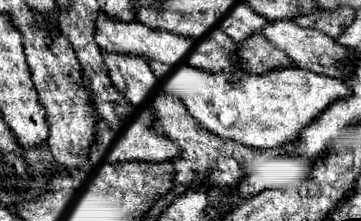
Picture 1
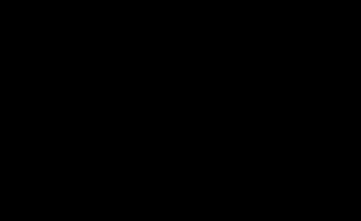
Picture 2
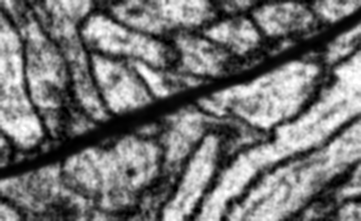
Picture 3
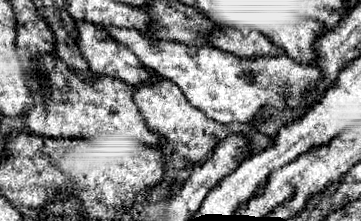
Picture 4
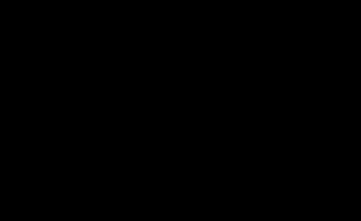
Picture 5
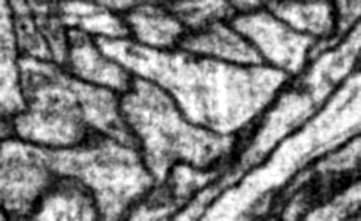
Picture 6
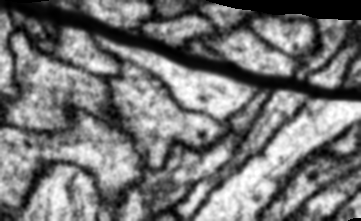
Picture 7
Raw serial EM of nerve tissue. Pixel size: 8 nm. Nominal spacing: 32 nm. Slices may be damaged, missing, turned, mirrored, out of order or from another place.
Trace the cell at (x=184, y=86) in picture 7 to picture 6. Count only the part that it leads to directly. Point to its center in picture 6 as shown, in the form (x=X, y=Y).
(x=210, y=93)

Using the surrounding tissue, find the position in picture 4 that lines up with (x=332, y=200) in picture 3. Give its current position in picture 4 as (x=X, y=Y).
(x=337, y=200)

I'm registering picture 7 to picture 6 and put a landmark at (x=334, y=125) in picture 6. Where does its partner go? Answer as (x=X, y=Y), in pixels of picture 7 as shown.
(x=331, y=113)

